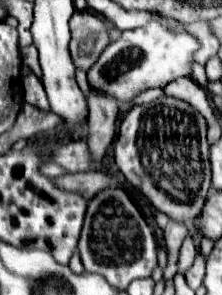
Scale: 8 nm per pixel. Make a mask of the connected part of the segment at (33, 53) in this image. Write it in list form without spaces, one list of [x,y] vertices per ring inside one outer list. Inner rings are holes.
[[[30,46],[30,48],[22,48],[20,50],[20,54],[22,54],[22,60],[30,66],[30,70],[40,78],[40,64],[38,64],[38,50],[34,48],[34,46]]]

